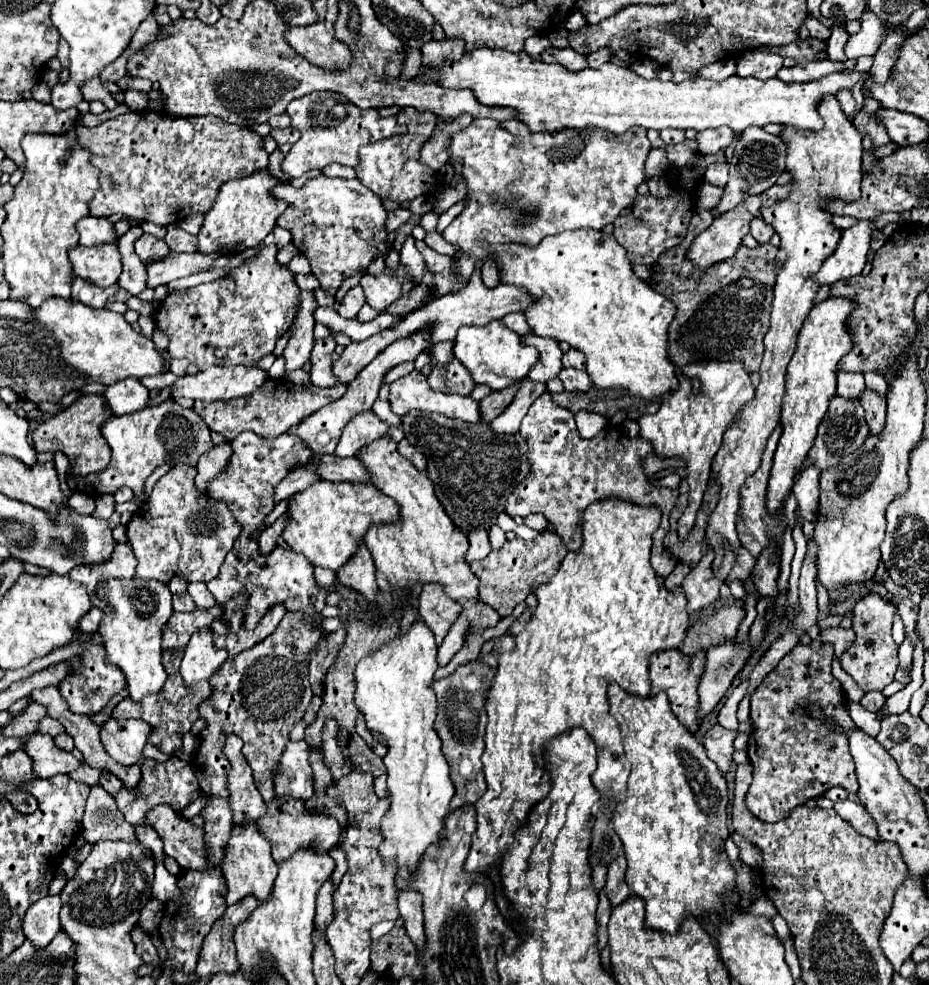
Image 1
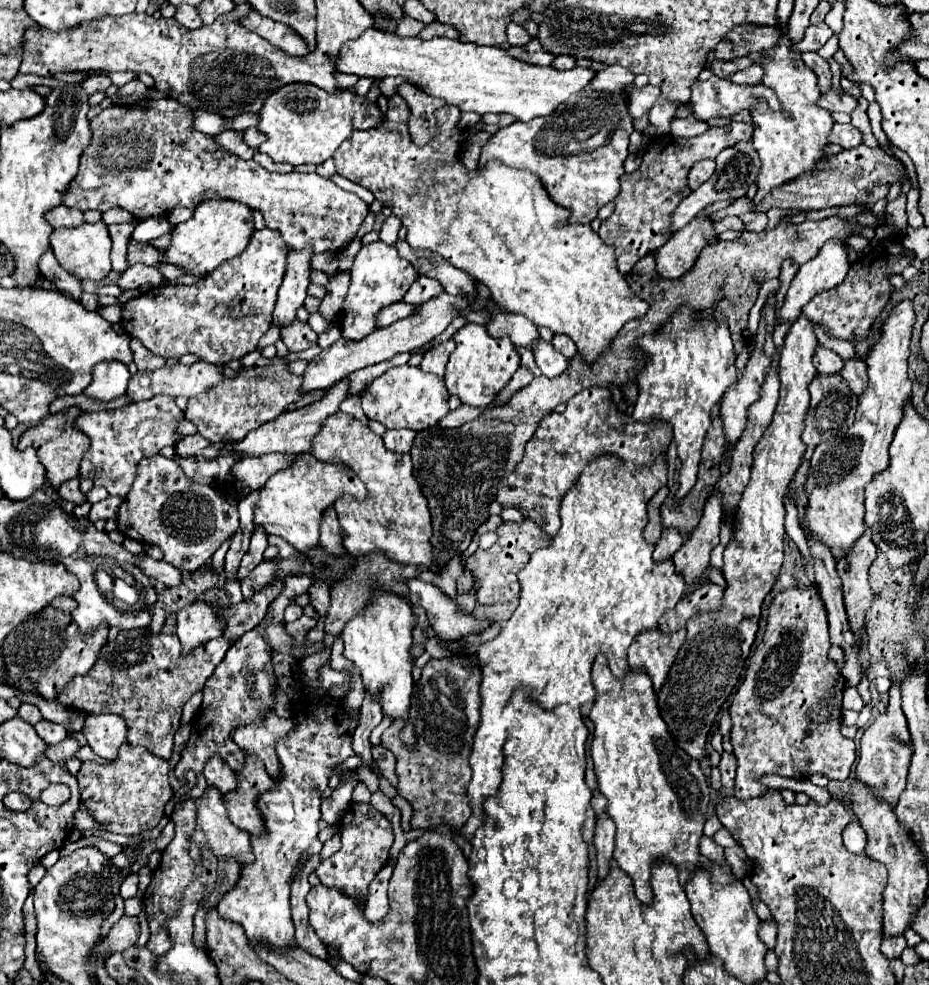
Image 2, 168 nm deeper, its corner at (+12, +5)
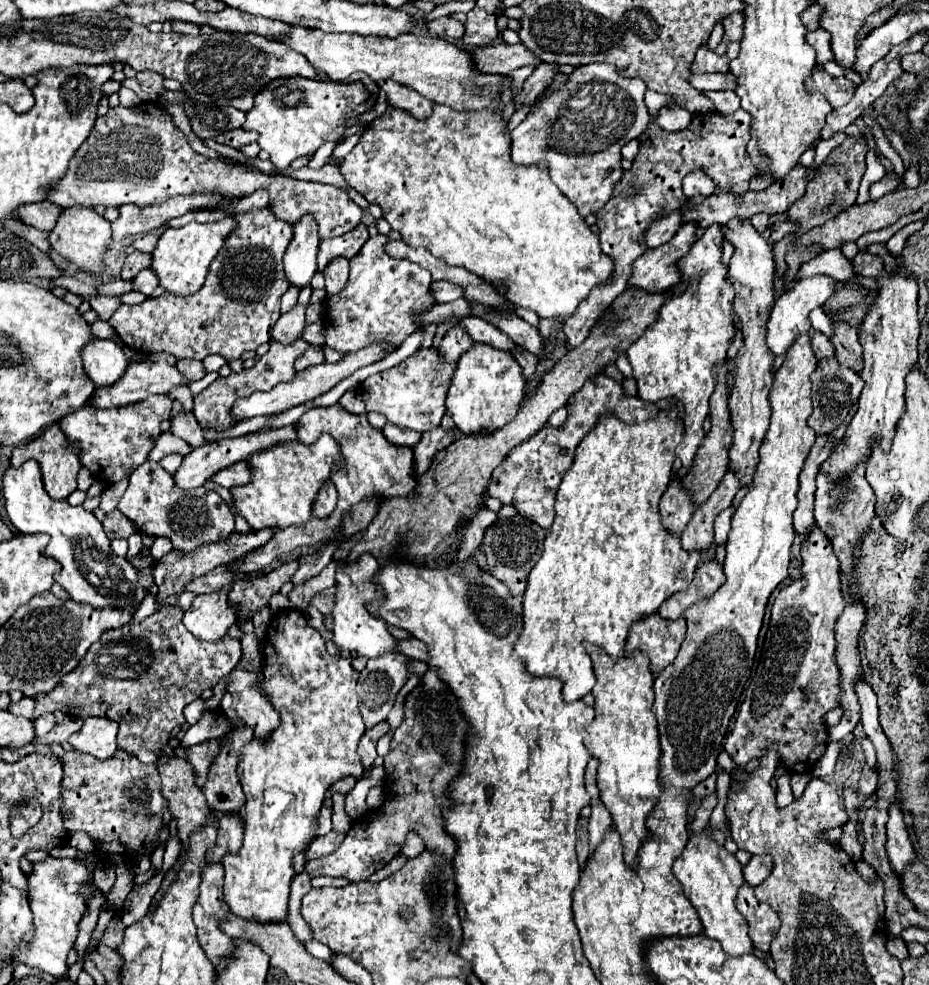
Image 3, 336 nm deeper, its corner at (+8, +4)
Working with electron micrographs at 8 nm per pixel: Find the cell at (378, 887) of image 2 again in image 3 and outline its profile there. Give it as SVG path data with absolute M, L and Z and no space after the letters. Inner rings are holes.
M400 852L400 854L398 854L396 858L392 858L392 860L390 860L390 862L388 862L384 868L380 868L380 870L378 870L378 872L376 872L376 874L374 874L370 880L372 880L372 882L376 882L376 880L380 882L384 876L388 878L388 876L390 876L390 874L394 874L396 870L400 870L400 868L404 866L404 862L406 862L406 856Z

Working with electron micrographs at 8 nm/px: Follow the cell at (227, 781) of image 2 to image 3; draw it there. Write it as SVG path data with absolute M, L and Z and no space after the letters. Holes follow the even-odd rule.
M204 740L200 744L194 744L194 746L186 748L186 760L194 768L198 786L202 786L206 782L208 768L212 764L212 758L218 754L218 750L220 750L220 742L216 742L216 740Z

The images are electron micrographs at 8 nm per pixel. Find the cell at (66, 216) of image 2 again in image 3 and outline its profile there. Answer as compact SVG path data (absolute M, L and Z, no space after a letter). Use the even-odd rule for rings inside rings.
M44 200L44 202L32 202L28 206L20 206L20 210L16 210L16 218L20 218L24 224L32 226L32 228L40 228L50 232L60 216L62 208Z

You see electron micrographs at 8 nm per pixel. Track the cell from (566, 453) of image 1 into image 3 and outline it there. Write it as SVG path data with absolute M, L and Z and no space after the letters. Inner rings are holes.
M604 372L592 376L576 394L570 396L568 404L568 420L562 428L546 426L538 430L528 442L516 446L504 462L494 470L492 482L488 486L488 494L500 498L504 504L512 504L522 516L536 522L542 528L550 528L554 522L554 498L556 490L562 482L564 472L570 468L574 450L580 440L594 428L598 418L604 412L614 412L624 422L646 422L658 414L658 408L650 402L644 402L638 396L626 396L622 384L608 378Z

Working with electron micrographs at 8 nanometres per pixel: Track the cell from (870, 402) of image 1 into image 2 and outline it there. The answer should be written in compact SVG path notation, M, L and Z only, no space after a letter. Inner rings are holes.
M862 359L846 361L842 369L842 377L848 381L848 387L852 389L852 393L856 393L856 397L860 397L860 393L864 393L864 389L868 387L866 363Z

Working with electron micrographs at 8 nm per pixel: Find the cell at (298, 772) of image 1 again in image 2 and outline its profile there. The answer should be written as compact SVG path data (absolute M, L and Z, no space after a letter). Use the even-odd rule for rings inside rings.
M268 713L264 723L240 727L232 733L232 739L240 745L240 749L244 749L252 755L258 755L264 761L268 775L272 779L280 781L280 777L282 777L280 759L276 757L274 747L276 747L276 741L286 737L292 727L294 727L292 719L282 719L276 713Z

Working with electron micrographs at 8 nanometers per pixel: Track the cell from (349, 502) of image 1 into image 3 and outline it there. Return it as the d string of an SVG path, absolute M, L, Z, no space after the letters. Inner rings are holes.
M322 434L314 444L302 442L280 442L270 450L260 450L248 458L252 482L234 486L230 490L234 506L242 518L254 528L286 528L302 526L312 518L312 504L320 486L330 478L332 464L340 458L340 446L330 434Z

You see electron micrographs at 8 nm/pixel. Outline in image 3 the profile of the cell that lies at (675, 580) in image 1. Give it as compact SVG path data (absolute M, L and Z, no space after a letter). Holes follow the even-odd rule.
M672 474L672 482L660 500L660 516L662 524L672 530L674 534L682 534L684 526L692 518L694 504L690 500L688 490L684 490L678 474Z

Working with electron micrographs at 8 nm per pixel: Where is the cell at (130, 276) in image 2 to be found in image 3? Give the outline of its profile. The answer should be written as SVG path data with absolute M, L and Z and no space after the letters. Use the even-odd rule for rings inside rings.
M114 280L114 282L106 282L96 286L96 292L100 296L120 296L132 290L132 282L124 282L124 280Z

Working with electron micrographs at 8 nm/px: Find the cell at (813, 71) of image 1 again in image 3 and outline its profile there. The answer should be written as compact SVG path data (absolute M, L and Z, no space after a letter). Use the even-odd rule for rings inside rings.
M730 72L692 74L690 82L692 82L692 86L698 92L708 92L708 90L734 90L736 88L736 80L732 78Z

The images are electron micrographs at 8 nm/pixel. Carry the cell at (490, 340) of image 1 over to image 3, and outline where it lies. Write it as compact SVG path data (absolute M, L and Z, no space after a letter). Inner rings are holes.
M474 342L474 346L458 360L458 368L452 376L452 384L446 396L446 414L452 416L456 428L464 436L492 434L518 414L520 402L526 396L524 388L526 378L512 354L496 350L488 344Z

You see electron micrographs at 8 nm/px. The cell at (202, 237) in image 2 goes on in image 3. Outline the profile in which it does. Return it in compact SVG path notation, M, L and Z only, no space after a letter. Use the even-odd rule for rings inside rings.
M232 216L218 220L218 222L210 222L210 224L192 222L182 228L168 228L160 236L156 250L152 250L152 264L150 264L150 270L158 276L160 286L168 294L174 294L174 296L190 296L198 292L204 284L212 258L218 254L224 238L234 228L236 228L236 222Z

